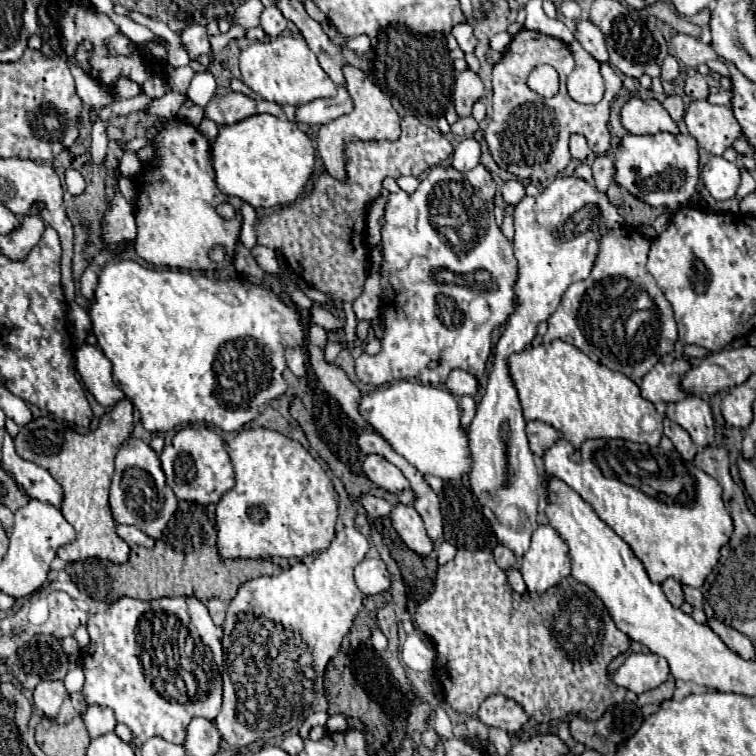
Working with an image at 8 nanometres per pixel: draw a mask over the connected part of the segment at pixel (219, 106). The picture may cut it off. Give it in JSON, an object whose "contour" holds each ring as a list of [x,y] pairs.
{"contour":[[[229,92],[225,96],[215,96],[207,108],[205,108],[205,116],[211,118],[217,126],[229,126],[229,124],[237,124],[253,114],[273,114],[277,118],[285,118],[283,108],[279,104],[267,102],[263,98],[249,98],[245,94],[237,94],[237,92]]]}

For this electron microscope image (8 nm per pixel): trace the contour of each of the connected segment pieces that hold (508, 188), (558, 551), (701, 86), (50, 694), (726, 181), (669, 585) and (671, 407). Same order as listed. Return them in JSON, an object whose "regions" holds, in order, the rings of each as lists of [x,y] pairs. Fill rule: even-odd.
{"regions":[[[[509,180],[509,182],[503,184],[501,194],[503,194],[505,202],[509,202],[509,204],[519,204],[521,198],[525,196],[525,188],[523,188],[523,184],[517,182],[517,180]]],[[[551,526],[533,532],[531,548],[521,560],[521,574],[529,592],[545,592],[571,574],[567,546]]],[[[697,74],[697,76],[687,76],[685,80],[685,94],[691,98],[691,100],[705,100],[709,96],[709,86],[707,86],[707,80]]],[[[43,680],[33,690],[33,702],[35,706],[49,718],[59,716],[59,708],[69,698],[69,692],[65,690],[61,680]]],[[[711,156],[701,170],[701,180],[715,200],[729,200],[739,188],[739,168],[723,156]]],[[[667,578],[661,586],[663,586],[663,592],[665,592],[667,600],[669,600],[675,608],[679,608],[679,606],[683,604],[683,590],[681,590],[681,584],[679,584],[677,580],[673,580],[673,578]]],[[[687,396],[681,402],[667,404],[665,414],[667,418],[681,424],[699,448],[705,448],[715,440],[713,412],[711,412],[711,406],[703,398]]]]}

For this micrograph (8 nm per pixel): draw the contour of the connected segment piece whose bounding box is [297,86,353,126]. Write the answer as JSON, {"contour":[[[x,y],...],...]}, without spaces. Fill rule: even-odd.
{"contour":[[[339,86],[337,96],[333,98],[319,98],[309,104],[303,104],[297,108],[297,122],[299,124],[309,124],[309,126],[321,126],[327,124],[343,114],[349,114],[353,110],[353,100],[349,92]]]}

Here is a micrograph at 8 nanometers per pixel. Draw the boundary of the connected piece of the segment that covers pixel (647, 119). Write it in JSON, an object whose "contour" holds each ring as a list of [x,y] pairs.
{"contour":[[[631,98],[621,108],[621,122],[631,134],[657,134],[671,132],[679,134],[677,122],[669,116],[669,112],[661,106],[659,100],[649,98],[647,102],[641,98]]]}

